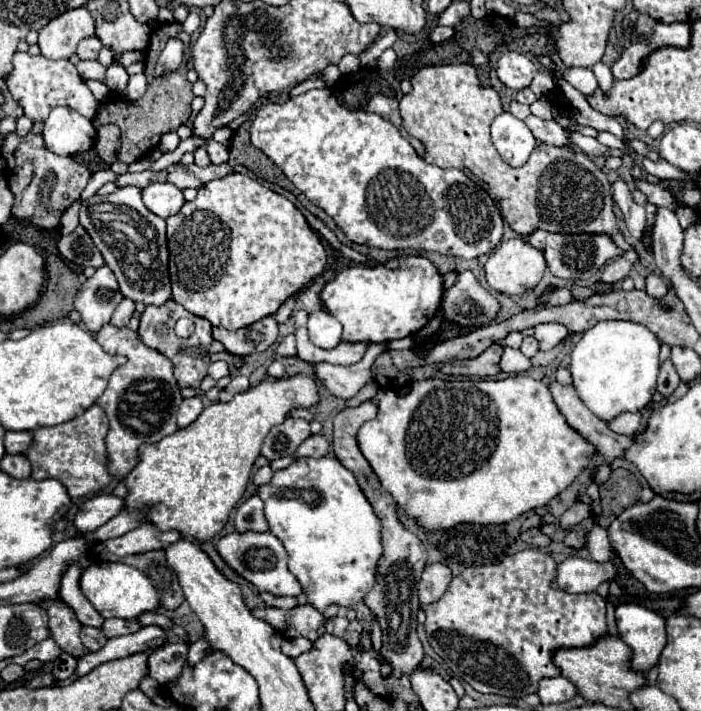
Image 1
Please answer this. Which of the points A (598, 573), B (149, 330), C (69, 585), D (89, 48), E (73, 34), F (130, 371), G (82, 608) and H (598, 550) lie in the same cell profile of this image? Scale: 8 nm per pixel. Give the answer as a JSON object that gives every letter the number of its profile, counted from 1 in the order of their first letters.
{"A":1,"B":2,"C":3,"D":4,"E":5,"F":6,"G":3,"H":7}

